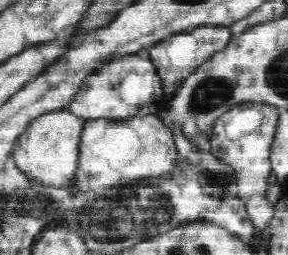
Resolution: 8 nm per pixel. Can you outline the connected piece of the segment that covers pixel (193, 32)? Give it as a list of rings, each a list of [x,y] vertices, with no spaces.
[[[222,25],[196,27],[182,33],[174,33],[168,38],[158,41],[153,47],[147,49],[152,62],[159,69],[161,80],[165,84],[166,98],[170,99],[172,90],[176,88],[177,82],[181,77],[186,78],[190,73],[196,70],[205,60],[208,60],[212,54],[226,48],[226,45],[234,36],[231,27]]]

